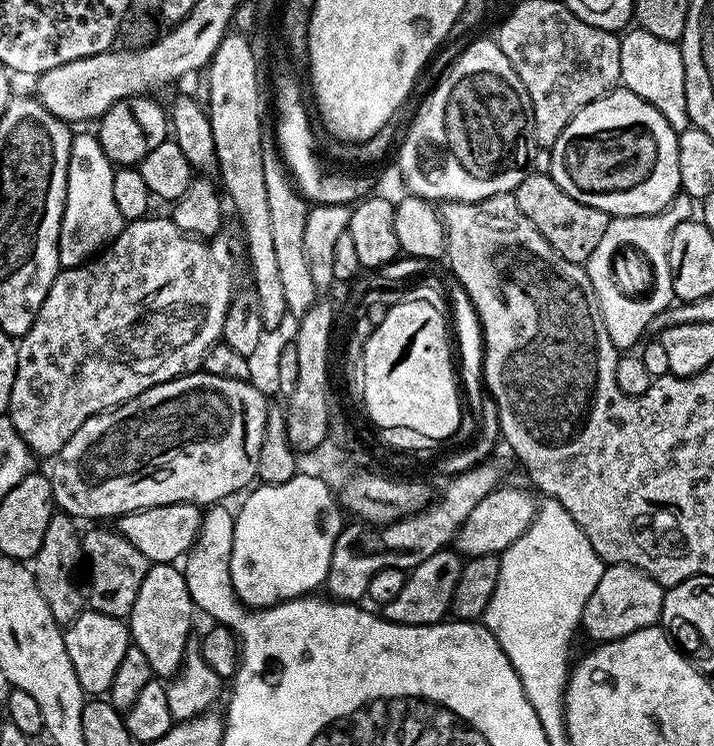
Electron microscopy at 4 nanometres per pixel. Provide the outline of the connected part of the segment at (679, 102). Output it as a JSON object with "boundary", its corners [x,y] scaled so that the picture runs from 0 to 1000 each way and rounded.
{"boundary":[[[895,35],[881,36],[868,48],[868,113],[916,142],[950,180],[966,170],[961,147],[961,99],[951,58],[922,51]]]}

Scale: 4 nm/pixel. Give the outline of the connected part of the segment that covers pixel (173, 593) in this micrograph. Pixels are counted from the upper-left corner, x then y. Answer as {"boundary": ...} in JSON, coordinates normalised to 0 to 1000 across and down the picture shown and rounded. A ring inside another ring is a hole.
{"boundary":[[[245,755],[213,756],[204,775],[199,775],[199,791],[193,791],[193,802],[188,802],[188,818],[176,835],[183,862],[204,877],[204,887],[210,887],[220,908],[241,909],[252,899],[262,858],[272,847],[269,820],[269,798],[256,765]]]}

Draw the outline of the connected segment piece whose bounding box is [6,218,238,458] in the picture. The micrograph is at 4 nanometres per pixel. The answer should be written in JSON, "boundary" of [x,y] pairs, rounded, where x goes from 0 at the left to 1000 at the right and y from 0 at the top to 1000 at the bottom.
{"boundary":[[[203,292],[175,299],[174,307],[164,314],[161,322],[133,346],[112,354],[108,359],[85,362],[76,373],[76,378],[48,426],[48,437],[42,437],[36,449],[27,452],[22,469],[25,496],[20,501],[20,517],[14,523],[14,539],[8,556],[15,563],[20,576],[25,576],[25,582],[36,592],[39,602],[52,613],[77,614],[87,603],[87,598],[92,598],[92,592],[98,592],[104,576],[109,576],[109,571],[115,571],[115,566],[120,566],[127,558],[136,558],[140,552],[153,551],[165,546],[167,542],[186,536],[189,531],[197,531],[206,520],[214,520],[217,515],[246,509],[252,504],[276,497],[284,489],[291,471],[301,461],[310,460],[314,449],[314,433],[321,416],[325,414],[325,399],[333,385],[331,338],[325,334],[324,324],[314,318],[314,314],[304,314],[296,320],[259,314],[238,292],[213,294]]]}

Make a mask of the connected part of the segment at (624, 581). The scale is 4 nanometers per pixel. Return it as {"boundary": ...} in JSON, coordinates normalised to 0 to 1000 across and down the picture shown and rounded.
{"boundary":[[[853,756],[843,775],[838,775],[838,786],[832,796],[826,796],[826,807],[821,807],[815,818],[812,842],[829,861],[845,861],[877,855],[877,850],[888,850],[888,845],[915,840],[927,823],[931,792],[929,783],[888,759]]]}

